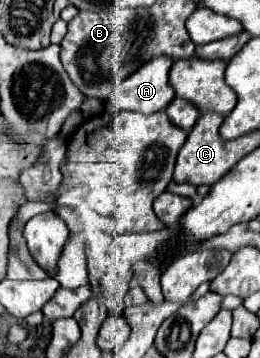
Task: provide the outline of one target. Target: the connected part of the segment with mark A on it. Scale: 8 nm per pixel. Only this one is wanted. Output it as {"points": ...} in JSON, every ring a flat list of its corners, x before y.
{"points":[[158,56,128,76,120,86,118,106,142,114,164,110,174,98,174,90,168,86,168,70,172,62,174,60,168,56]]}

